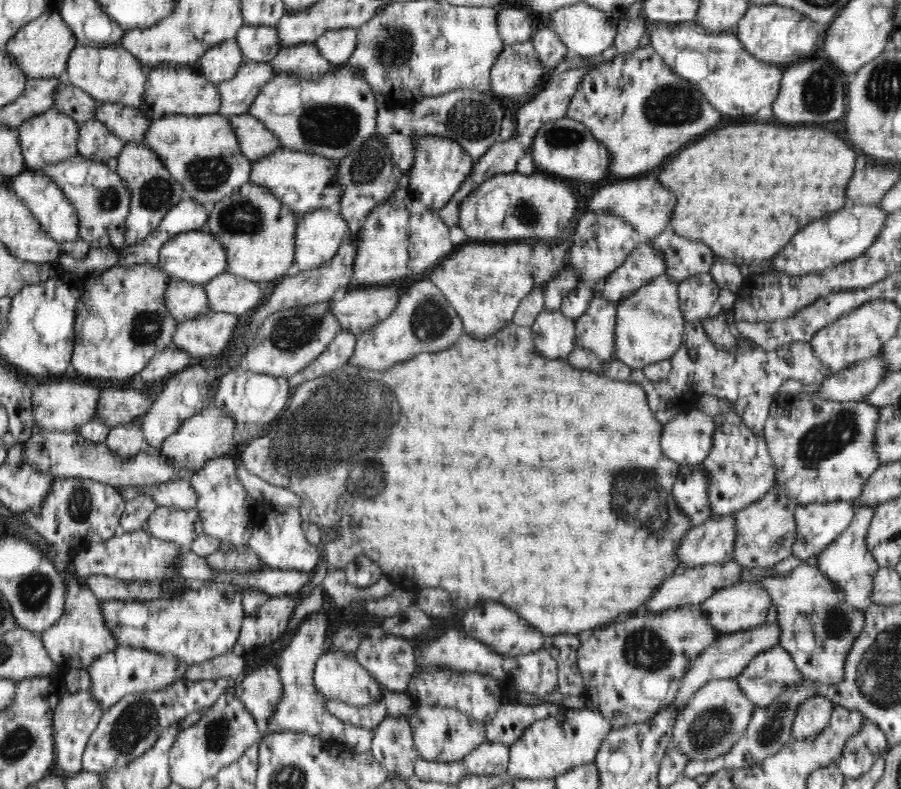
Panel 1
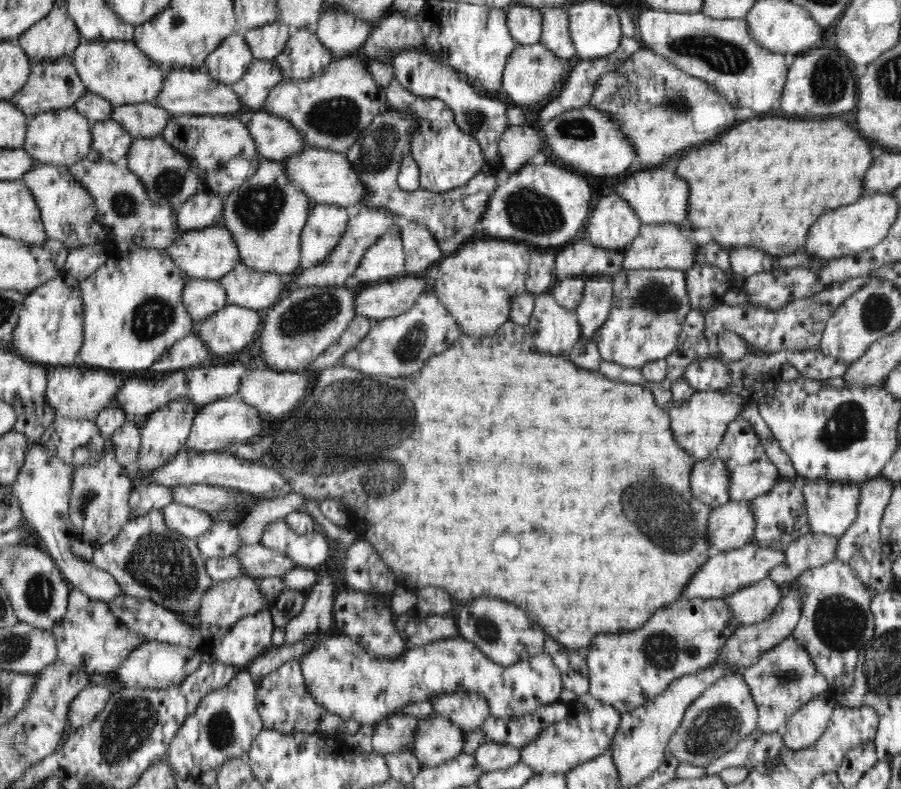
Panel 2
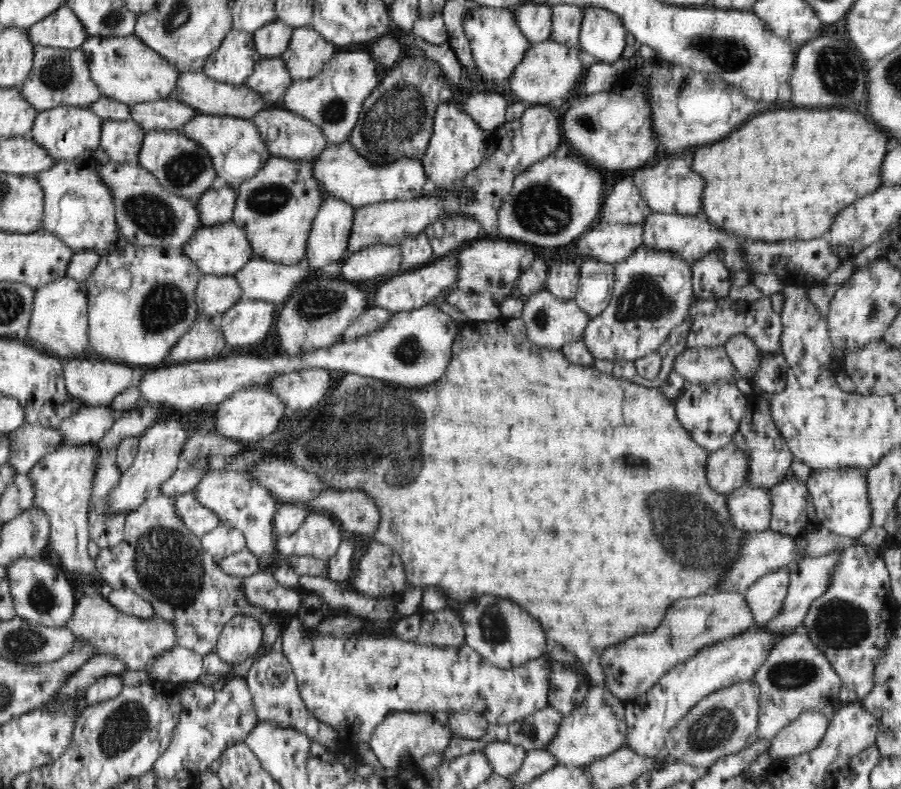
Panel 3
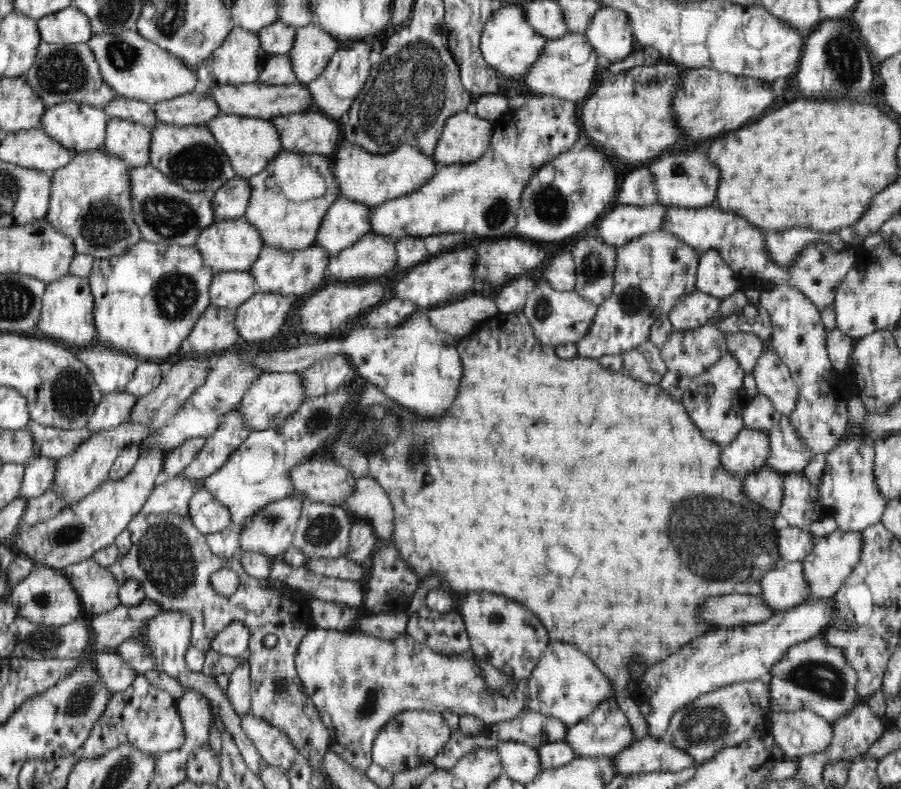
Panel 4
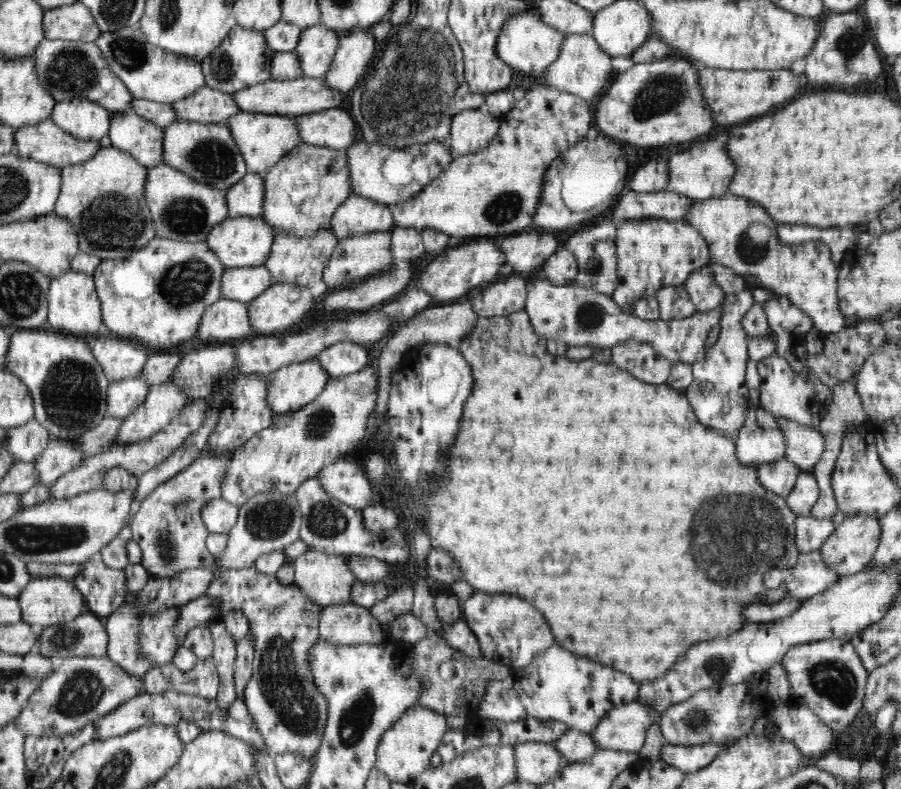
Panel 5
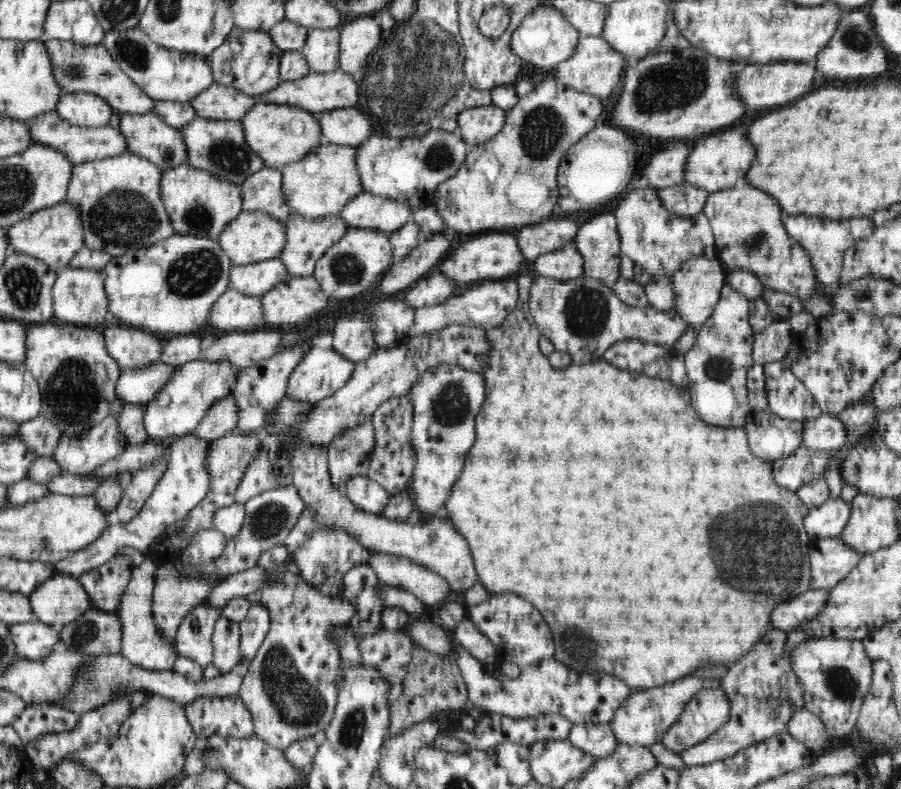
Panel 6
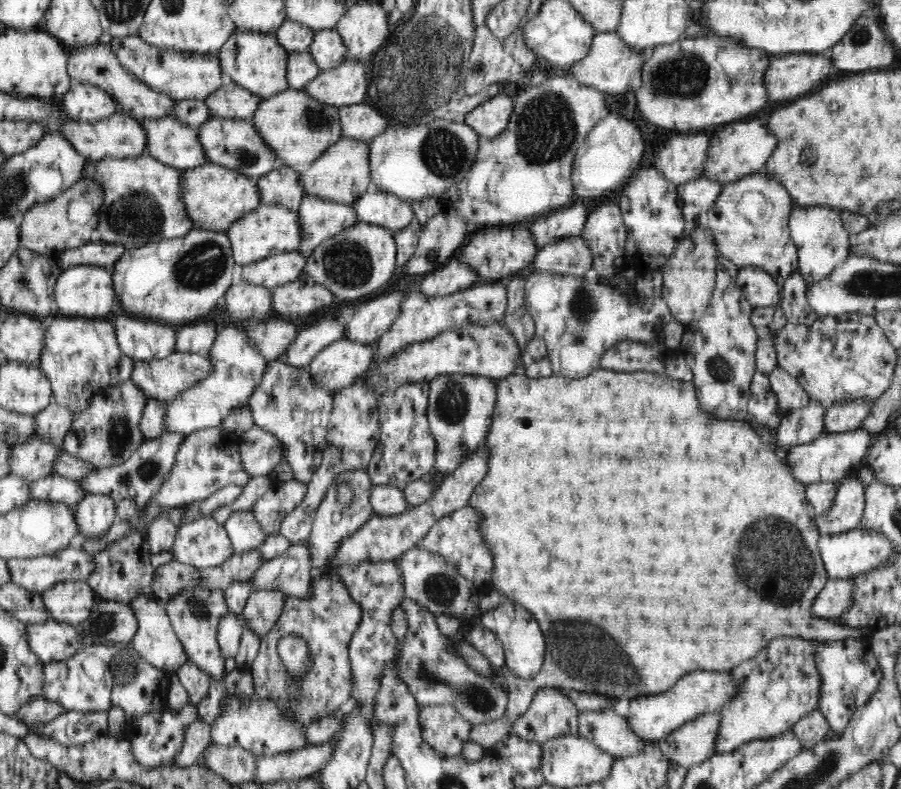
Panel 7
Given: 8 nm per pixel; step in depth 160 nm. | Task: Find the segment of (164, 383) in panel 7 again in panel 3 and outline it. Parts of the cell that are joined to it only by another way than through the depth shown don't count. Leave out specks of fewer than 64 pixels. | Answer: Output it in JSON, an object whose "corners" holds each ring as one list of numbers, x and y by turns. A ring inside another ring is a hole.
{"corners":[[83,406,76,414,62,420,59,428,62,440,72,445,96,445,117,419,108,406]]}

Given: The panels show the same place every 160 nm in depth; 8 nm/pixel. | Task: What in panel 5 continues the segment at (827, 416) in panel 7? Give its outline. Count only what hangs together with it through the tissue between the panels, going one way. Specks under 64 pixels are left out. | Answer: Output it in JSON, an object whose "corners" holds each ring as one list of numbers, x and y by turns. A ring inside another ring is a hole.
{"corners":[[776,417,776,424,784,433,785,458,802,471,812,469,824,452,824,437,813,426]]}

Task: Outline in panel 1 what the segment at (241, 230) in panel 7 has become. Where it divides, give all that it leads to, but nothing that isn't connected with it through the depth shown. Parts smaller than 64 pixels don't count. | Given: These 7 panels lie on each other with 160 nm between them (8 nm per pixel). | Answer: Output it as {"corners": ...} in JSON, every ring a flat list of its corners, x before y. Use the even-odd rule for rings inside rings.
{"corners":[[201,229,177,234,168,240,158,252,157,264,160,270,172,279,205,285,225,271,228,261,225,258,224,247,220,246,218,239,206,229]]}

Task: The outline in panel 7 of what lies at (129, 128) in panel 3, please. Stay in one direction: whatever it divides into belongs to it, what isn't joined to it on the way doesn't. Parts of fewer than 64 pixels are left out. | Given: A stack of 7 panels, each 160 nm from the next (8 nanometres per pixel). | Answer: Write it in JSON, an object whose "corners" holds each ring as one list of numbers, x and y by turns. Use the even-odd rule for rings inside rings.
{"corners":[[178,118,144,119,140,121,140,126,144,127,146,154,162,164,182,172,206,163,197,129]]}

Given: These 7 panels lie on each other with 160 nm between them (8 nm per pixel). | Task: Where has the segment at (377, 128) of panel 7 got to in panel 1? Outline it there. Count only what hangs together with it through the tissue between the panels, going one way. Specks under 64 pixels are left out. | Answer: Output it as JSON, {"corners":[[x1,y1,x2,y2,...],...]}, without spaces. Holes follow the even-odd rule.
{"corners":[[249,113,230,115,228,119,236,131,242,154,251,161,268,156,281,147,280,139,276,139,264,123]]}

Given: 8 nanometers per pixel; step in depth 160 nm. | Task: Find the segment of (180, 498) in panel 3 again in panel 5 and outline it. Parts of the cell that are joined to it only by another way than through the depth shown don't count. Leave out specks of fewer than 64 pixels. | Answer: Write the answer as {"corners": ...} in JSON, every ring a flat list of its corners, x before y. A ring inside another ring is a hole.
{"corners":[[222,497,210,500,201,510,201,520,212,534,228,536,235,528,238,518,239,508]]}

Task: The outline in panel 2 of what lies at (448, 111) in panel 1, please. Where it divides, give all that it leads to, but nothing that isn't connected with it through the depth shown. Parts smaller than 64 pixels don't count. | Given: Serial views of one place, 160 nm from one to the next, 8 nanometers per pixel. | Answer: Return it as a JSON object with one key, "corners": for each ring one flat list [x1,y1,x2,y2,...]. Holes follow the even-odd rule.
{"corners":[[404,51,394,60,394,77,405,88,406,92,420,96,424,100,442,100,453,114,453,122,472,135,484,153,486,160,495,160,499,154,500,138,509,127,506,115,507,107,496,98,488,98,466,80,460,79,452,68,416,51]]}

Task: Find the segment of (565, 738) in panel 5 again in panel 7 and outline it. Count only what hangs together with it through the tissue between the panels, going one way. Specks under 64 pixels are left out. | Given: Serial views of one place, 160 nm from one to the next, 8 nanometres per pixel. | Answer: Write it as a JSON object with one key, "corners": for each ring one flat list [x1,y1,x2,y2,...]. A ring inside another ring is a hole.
{"corners":[[606,709,605,711,584,711,579,714,577,719,579,735,615,758,636,756,644,748,644,744,648,743,644,739,640,739,634,731,629,730,628,719,614,713,612,709]]}

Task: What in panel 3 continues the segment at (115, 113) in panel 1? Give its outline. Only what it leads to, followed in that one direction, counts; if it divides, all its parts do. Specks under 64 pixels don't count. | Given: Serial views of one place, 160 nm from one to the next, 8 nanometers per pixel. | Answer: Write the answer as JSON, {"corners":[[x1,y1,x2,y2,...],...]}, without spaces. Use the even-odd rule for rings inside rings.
{"corners":[[171,96,163,100,144,102,131,106,129,118,134,119,144,132,153,130,179,130,197,115,194,108,181,104]]}

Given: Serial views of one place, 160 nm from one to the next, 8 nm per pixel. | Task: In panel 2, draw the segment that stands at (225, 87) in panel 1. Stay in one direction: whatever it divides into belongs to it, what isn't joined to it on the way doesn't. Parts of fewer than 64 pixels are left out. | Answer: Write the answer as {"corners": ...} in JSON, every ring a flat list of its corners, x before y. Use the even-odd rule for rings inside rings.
{"corners":[[253,59,244,77,231,85,246,111,261,111,269,93,283,80,275,60]]}

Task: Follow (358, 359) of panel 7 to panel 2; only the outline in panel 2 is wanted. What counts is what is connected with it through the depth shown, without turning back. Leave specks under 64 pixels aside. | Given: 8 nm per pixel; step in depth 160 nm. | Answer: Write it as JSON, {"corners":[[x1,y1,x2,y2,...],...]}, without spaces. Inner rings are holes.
{"corners":[[232,394,228,398,206,404,200,408,192,420,192,428,183,448,200,452,222,452,224,447,251,442,262,434,260,411,242,401,242,397]]}

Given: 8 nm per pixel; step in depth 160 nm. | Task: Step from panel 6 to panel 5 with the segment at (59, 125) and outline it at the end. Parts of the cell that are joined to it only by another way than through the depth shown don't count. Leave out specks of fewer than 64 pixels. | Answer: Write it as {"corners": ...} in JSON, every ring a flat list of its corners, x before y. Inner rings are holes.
{"corners":[[51,118,41,120,33,125,24,125,16,129,13,137,14,152,25,159,34,159,41,164,50,164,61,170,65,167,81,164,100,150,99,141,77,139,56,126]]}

